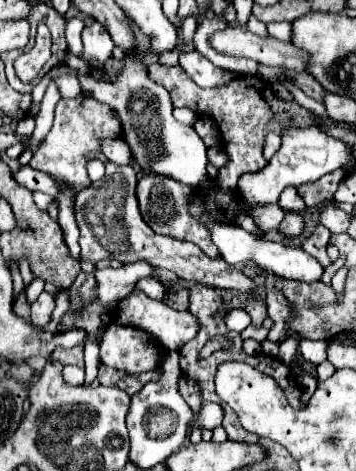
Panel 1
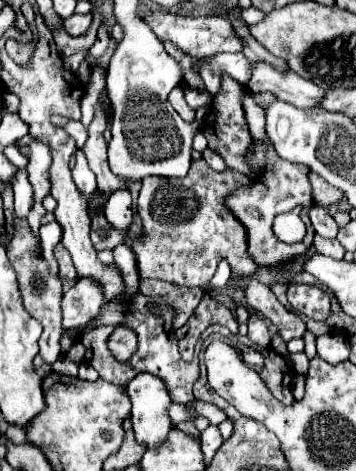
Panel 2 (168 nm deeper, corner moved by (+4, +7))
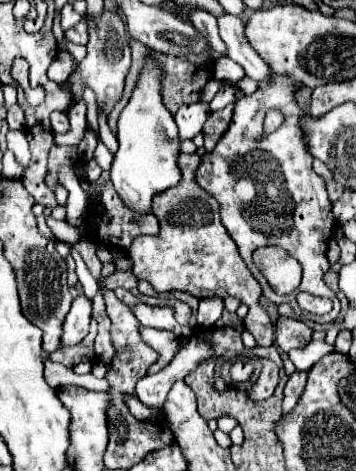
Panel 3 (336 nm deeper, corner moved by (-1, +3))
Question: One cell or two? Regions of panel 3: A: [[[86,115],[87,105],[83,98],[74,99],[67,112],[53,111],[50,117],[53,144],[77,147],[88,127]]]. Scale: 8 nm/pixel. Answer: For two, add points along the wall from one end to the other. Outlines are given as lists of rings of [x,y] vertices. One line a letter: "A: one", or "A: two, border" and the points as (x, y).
A: two, border (67, 112), (69, 128), (63, 133), (54, 132)

